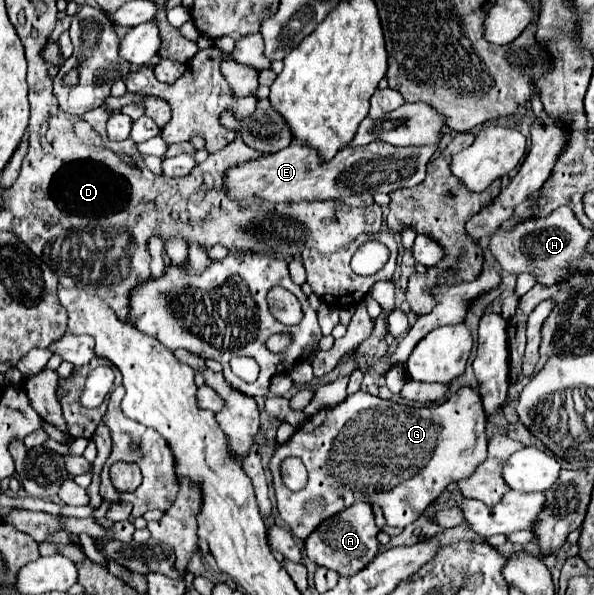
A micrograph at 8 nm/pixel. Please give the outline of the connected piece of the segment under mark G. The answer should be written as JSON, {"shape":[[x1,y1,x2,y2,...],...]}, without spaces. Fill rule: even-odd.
{"shape":[[462,387,440,405,418,409,358,391,342,403,308,417,290,441,276,449,270,459,270,473,278,515,304,541,324,519,338,515,356,501,380,505,386,525,404,529,450,483,472,477,486,455,486,417,476,389],[290,455,300,457,308,469,306,489,290,491,280,479,280,461]]}

